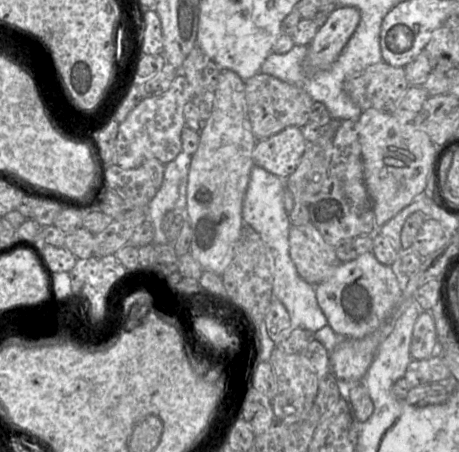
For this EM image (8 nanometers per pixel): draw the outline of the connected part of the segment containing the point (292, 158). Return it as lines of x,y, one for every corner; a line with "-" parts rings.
291,126
266,139
259,139
253,150
255,164
286,180
297,169
306,149
302,127

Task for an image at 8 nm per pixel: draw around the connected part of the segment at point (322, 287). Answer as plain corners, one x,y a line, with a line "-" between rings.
372,252
340,264
328,280
315,286
315,293
331,328
337,334
351,338
363,338
378,329
402,298
391,266
381,264

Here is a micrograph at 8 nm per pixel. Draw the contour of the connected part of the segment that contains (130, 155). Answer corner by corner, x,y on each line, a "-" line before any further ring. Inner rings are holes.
178,73
170,88
159,96
146,97
135,106
126,119
119,124
116,139
117,164
122,168
133,168
146,159
158,159
166,164
182,151
181,133
186,125
183,114
185,104
194,97
194,90
183,73

